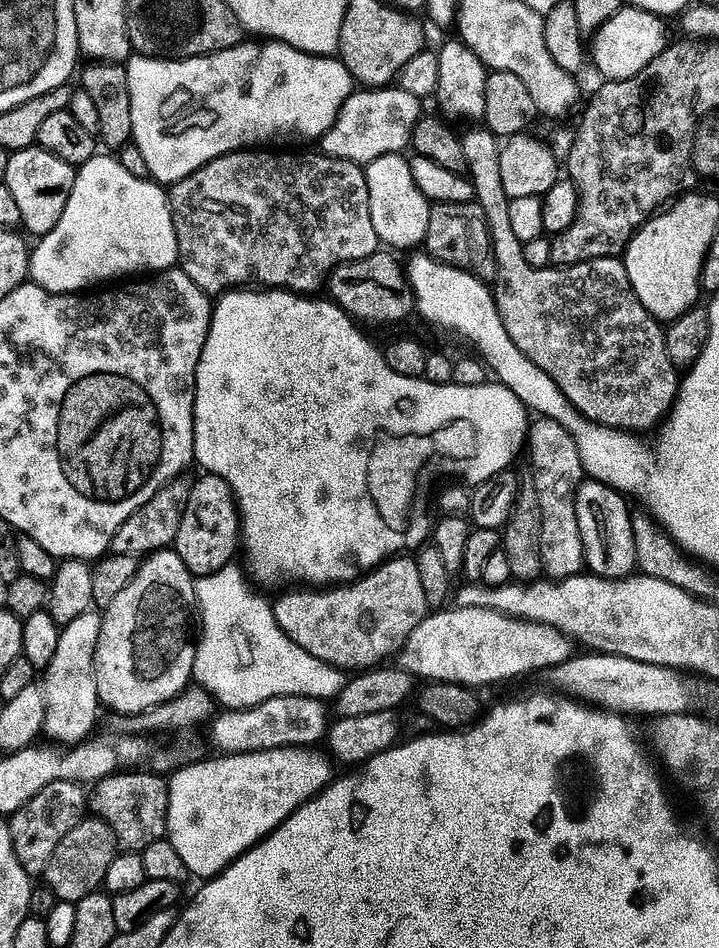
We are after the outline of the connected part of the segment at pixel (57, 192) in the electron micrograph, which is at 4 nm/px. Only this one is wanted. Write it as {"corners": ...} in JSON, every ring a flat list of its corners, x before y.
{"corners":[[39,146,22,149,9,155,3,184,10,190,11,196,21,210,22,228,29,237,43,238,54,230,54,226,58,226,66,210,66,202,70,202,77,171,78,169,70,162,62,162,62,158,50,154]]}

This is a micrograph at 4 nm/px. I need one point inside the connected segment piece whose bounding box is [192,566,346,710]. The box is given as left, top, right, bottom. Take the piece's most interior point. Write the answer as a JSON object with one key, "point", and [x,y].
{"point":[244,659]}

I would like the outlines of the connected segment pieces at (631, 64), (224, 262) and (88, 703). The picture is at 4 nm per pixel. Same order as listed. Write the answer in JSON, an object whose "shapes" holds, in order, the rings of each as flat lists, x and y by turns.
{"shapes":[[[631,6,621,7,620,12,610,18,610,22,595,32,593,40,596,41,590,44,591,63,592,60,596,63,605,81,629,80,642,74,642,70,646,70,646,66,650,66,654,58,658,58,669,47,668,28,664,24,667,23,653,12]],[[245,150,231,152,220,156,214,162,199,168,190,178,171,185,168,205,172,207,172,221,180,251,179,267,184,273,209,297,216,298,221,294,233,290,243,289,245,286,259,286,264,290,283,290,297,294,316,294,320,287,325,287,332,271,342,264,356,264,360,260,368,260,376,251,382,248,378,238,378,230,374,230,374,218,370,214,370,188,368,186,367,171,361,165,317,154,317,156,283,156,276,150]],[[93,610,82,614,60,633,58,654,43,673,42,687,46,698,46,718,43,735,60,746,75,746,93,735,102,705,96,681,96,651,102,630,102,616]]]}

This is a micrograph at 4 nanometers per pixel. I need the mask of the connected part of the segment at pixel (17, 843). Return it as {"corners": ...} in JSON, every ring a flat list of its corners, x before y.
{"corners":[[60,780,46,785,33,800,10,816,8,829,12,835,14,854,28,876,43,877,46,866,50,866,50,858,54,858,54,850,58,850,58,842,62,842,62,838,66,838,74,826,82,823,89,808,89,793,79,783]]}

